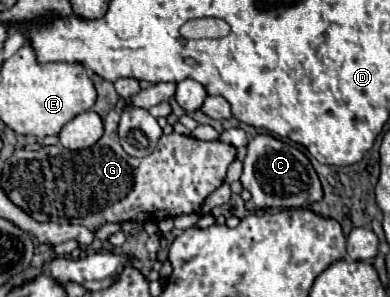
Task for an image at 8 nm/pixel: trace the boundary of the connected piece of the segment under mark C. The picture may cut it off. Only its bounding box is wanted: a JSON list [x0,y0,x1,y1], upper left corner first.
[241,135,323,209]

